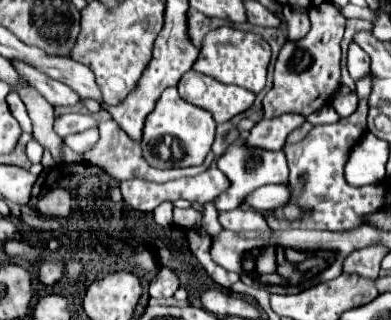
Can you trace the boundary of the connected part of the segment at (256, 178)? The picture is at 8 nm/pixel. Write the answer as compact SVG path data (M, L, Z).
M237 138L235 142L231 142L227 146L225 154L219 156L219 160L217 160L217 168L231 180L227 192L221 194L219 198L215 198L217 210L233 210L255 188L265 186L265 184L285 184L287 176L289 176L287 160L285 160L285 154L281 150L279 152L267 152L261 148L247 148L243 138Z

